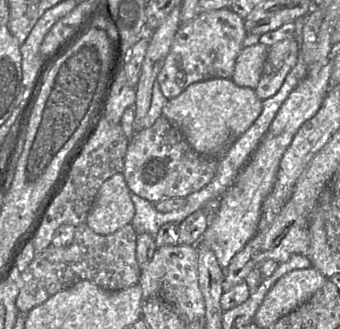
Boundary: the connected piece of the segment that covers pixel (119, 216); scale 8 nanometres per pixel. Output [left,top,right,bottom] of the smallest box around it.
[85,173,135,235]

